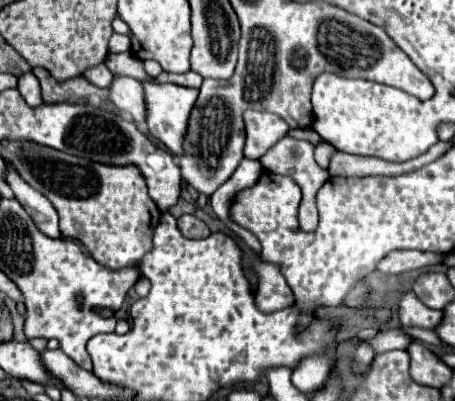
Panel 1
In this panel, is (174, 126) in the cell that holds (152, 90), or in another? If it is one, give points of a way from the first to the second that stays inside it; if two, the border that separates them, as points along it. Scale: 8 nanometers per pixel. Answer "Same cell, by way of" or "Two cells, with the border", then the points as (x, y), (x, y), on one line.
Same cell, by way of (164, 108)

